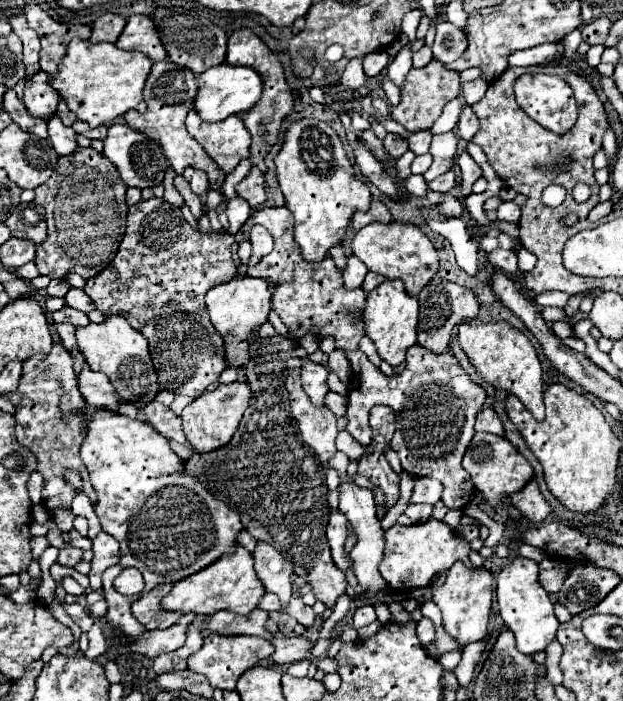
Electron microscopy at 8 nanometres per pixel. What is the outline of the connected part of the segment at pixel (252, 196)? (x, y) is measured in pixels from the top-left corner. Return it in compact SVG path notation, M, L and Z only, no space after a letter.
M253 167L251 173L237 185L237 195L243 197L251 209L257 209L267 197L265 197L265 179L263 179L263 173Z

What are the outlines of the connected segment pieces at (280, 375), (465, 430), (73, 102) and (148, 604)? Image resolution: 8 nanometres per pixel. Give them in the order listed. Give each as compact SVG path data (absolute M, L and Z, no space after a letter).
M271 323L255 331L255 341L249 351L253 357L249 365L245 365L245 373L253 399L241 419L237 435L219 451L195 453L185 461L185 469L215 497L235 509L241 515L243 527L257 541L267 541L281 551L285 559L291 559L295 573L305 575L305 581L309 581L315 599L327 609L333 609L347 589L347 579L333 563L325 537L329 521L325 467L319 463L315 451L301 439L299 427L289 411L285 389L287 361L291 357L307 357L307 353L297 343L291 343L291 339L279 337Z
M420 345L411 346L406 352L403 373L385 377L361 349L349 351L347 359L353 369L349 383L349 407L347 407L347 433L367 447L371 441L369 411L373 405L389 405L395 415L393 449L397 451L403 469L415 477L431 477L443 483L443 503L449 509L465 509L473 497L475 485L469 473L463 469L461 459L471 443L475 431L477 411L485 405L485 391L475 385L461 369L453 353L435 355Z
M71 39L65 57L61 59L57 73L49 77L53 89L59 91L67 107L77 115L77 119L99 127L123 115L129 109L143 111L147 105L143 101L143 85L153 61L139 51L123 51L113 43L91 43L81 39Z
M163 583L155 589L151 589L149 593L145 593L141 599L137 599L131 605L131 613L133 617L149 631L153 629L167 629L173 623L177 623L179 613L171 613L171 611L163 611L161 609L161 599L171 591L171 583Z

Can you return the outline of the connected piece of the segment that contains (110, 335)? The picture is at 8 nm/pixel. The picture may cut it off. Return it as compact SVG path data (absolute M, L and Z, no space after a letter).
M113 315L113 317L107 317L101 325L89 323L87 327L79 327L77 347L85 355L93 371L103 371L109 377L111 385L115 387L123 403L137 403L137 401L147 403L147 401L153 401L155 395L161 391L153 361L147 349L147 339L137 329L133 329L125 317Z

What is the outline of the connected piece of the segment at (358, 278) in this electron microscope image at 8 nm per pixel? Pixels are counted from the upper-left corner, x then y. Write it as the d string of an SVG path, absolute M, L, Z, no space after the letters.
M351 255L347 259L347 267L343 271L343 279L345 279L345 287L347 289L357 289L361 287L363 279L367 275L367 267L363 263L359 263L359 259L355 255Z

